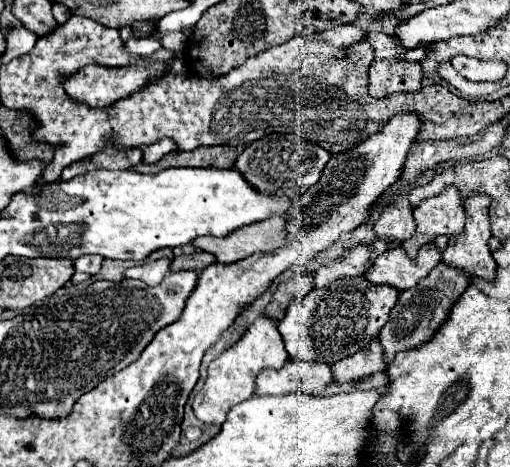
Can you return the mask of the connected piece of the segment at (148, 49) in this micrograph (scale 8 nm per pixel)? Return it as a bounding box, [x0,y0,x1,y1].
[126,34,160,56]

